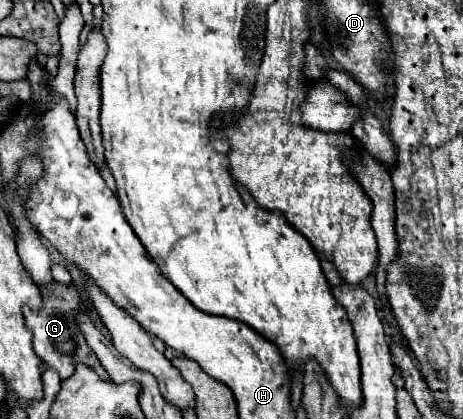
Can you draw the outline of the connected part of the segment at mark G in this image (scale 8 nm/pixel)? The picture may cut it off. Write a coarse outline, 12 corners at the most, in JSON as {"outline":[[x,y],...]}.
{"outline":[[53,282],[41,310],[23,308],[33,348],[61,378],[85,362],[73,284]]}

